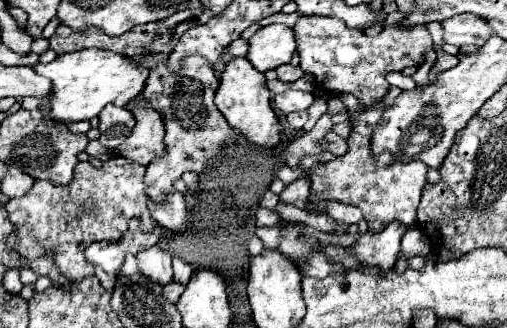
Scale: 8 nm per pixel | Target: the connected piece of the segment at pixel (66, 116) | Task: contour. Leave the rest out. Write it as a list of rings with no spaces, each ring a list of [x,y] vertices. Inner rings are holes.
[[[97,48],[57,56],[49,64],[37,64],[35,70],[41,76],[49,78],[53,84],[51,96],[47,96],[49,108],[39,106],[39,110],[45,116],[51,116],[53,120],[63,124],[91,120],[107,104],[127,106],[137,94],[141,94],[141,90],[145,88],[145,80],[149,76],[145,68],[137,68],[135,64],[129,64],[125,56],[107,50],[97,50]]]

